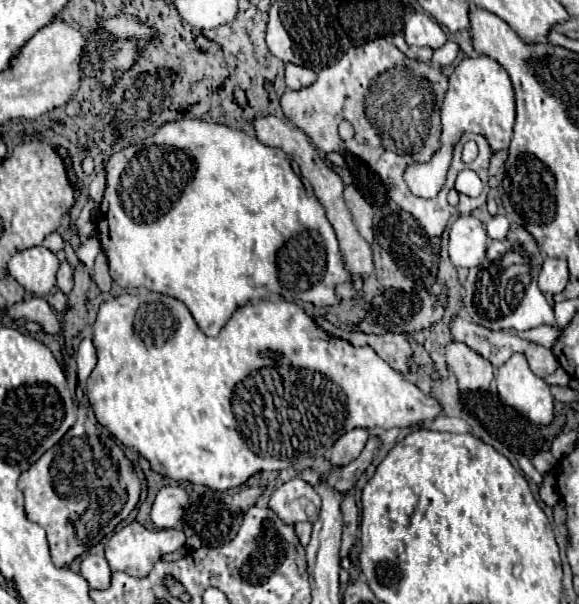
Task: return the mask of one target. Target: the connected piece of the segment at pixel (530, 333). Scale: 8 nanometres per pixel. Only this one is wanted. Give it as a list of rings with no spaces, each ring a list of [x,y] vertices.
[[[542,324],[540,328],[532,328],[532,330],[526,330],[526,332],[520,332],[520,336],[522,336],[524,340],[536,342],[536,344],[540,344],[540,346],[552,348],[554,342],[556,342],[558,336],[560,336],[560,330],[558,330],[558,328],[548,328],[548,324]]]

